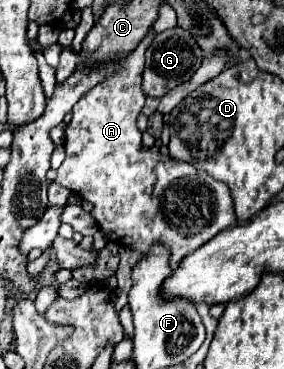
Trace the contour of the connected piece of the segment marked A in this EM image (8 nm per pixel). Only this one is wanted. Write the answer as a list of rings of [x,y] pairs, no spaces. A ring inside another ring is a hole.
[[[148,34],[136,46],[134,54],[130,54],[128,60],[122,64],[122,70],[96,84],[86,96],[76,102],[76,106],[72,108],[72,120],[66,126],[64,134],[66,160],[56,170],[54,182],[68,190],[74,190],[76,194],[80,194],[82,200],[92,204],[92,218],[98,222],[108,240],[138,250],[142,254],[148,254],[154,242],[162,242],[170,250],[170,266],[176,266],[186,254],[206,244],[218,232],[234,226],[236,214],[230,190],[224,182],[210,178],[210,174],[206,174],[204,170],[196,170],[188,162],[180,162],[160,154],[158,146],[142,146],[142,132],[136,126],[138,112],[134,114],[134,108],[142,108],[146,100],[140,90],[140,76],[144,70],[144,52],[150,46],[152,38],[154,34]]]

